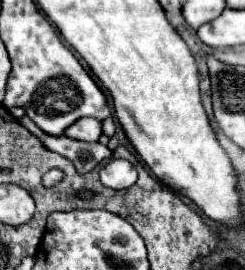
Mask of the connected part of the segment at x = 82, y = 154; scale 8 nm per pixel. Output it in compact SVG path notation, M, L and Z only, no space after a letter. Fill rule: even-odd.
M21 118L19 120L25 128L31 130L31 134L35 134L37 138L41 138L41 142L45 146L49 146L49 150L69 158L77 172L81 174L87 174L89 170L93 170L99 162L103 162L105 158L111 158L111 150L101 144L101 142L81 142L81 140L71 140L71 138L65 138L65 136L49 136L45 134L41 128L37 128L31 118Z

